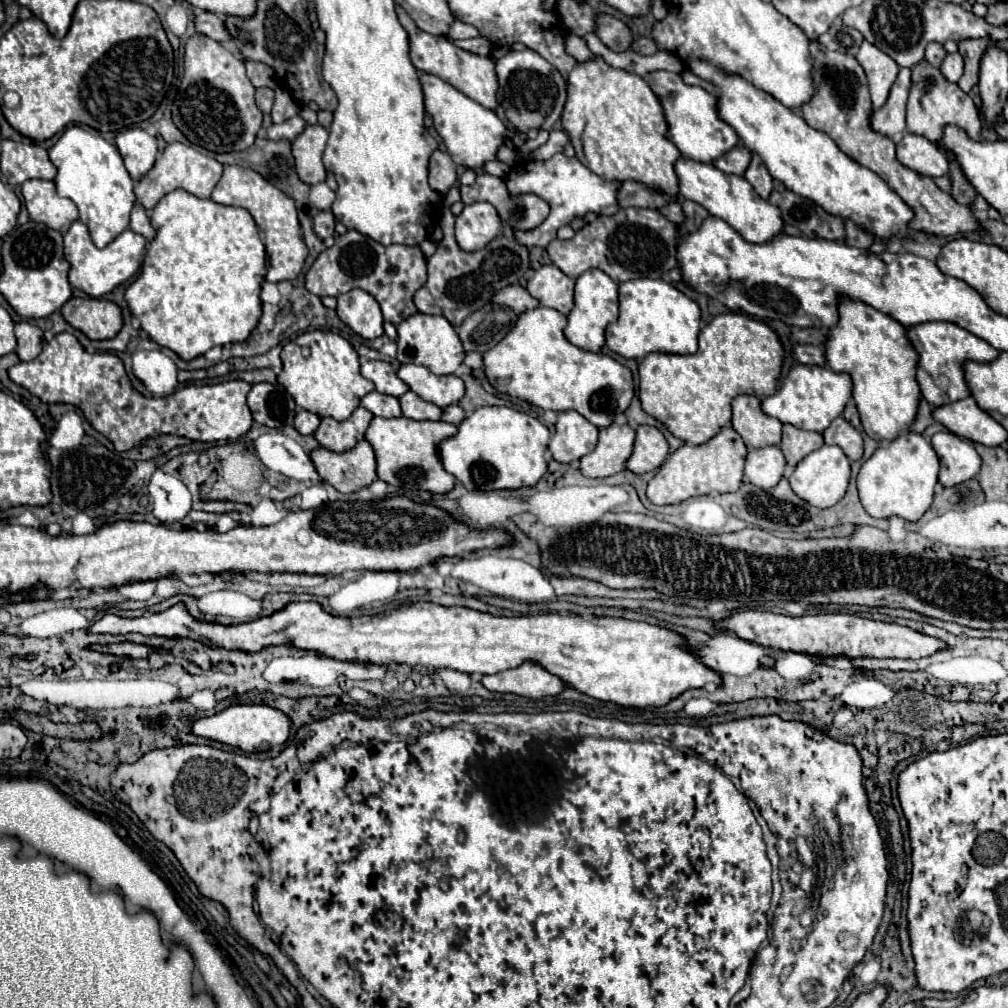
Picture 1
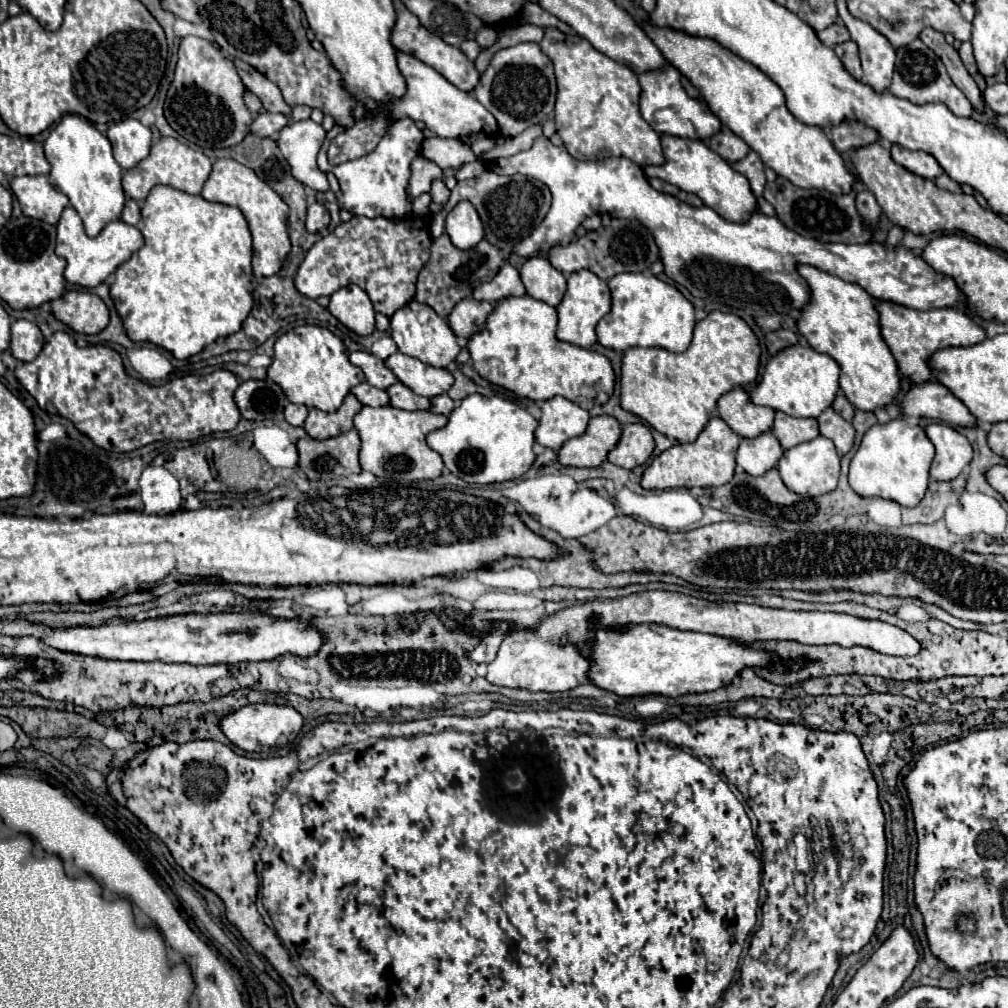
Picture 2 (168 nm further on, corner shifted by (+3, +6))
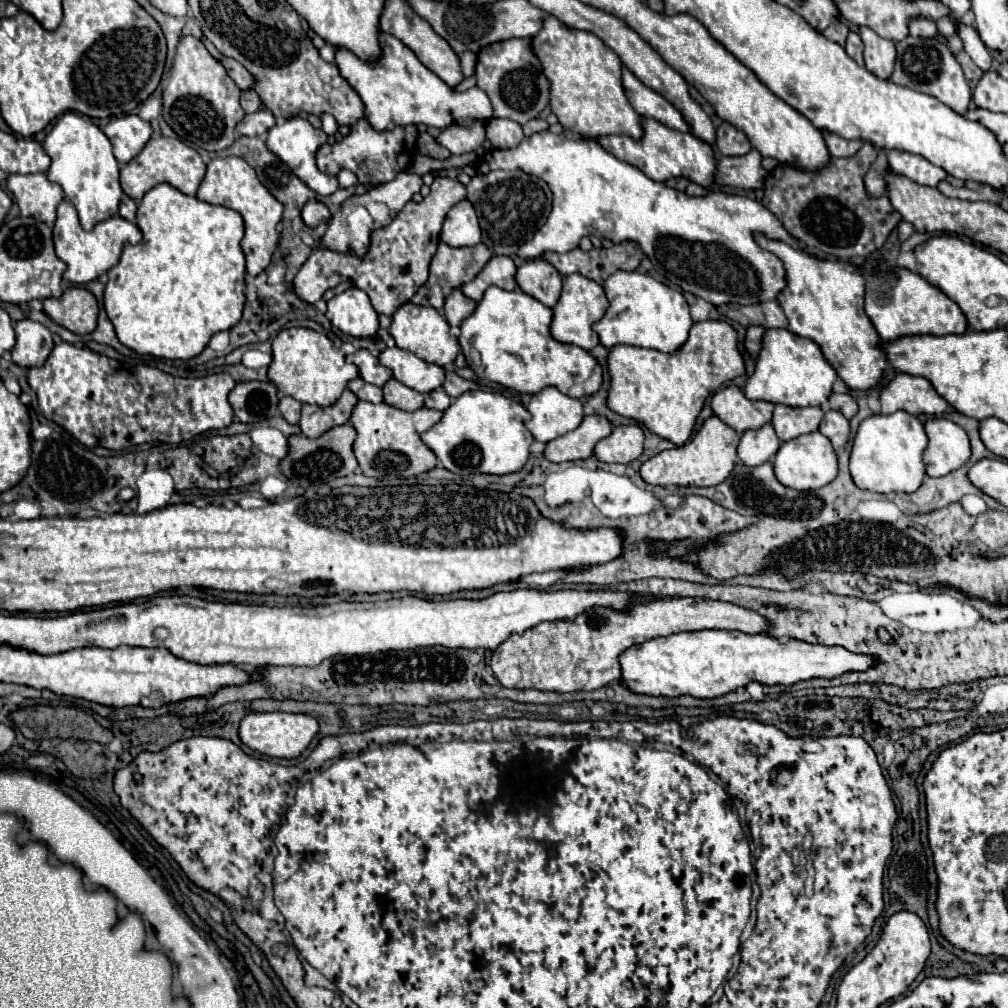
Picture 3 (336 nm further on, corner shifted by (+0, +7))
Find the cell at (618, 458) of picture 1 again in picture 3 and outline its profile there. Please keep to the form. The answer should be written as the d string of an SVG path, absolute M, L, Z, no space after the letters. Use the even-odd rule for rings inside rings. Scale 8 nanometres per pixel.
M599 414L585 416L581 426L547 442L545 458L549 462L569 462L569 460L585 460L593 456L593 448L599 440L607 438L613 432L613 424Z

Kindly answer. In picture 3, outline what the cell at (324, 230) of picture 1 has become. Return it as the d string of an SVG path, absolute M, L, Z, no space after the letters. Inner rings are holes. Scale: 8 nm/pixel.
M309 200L303 206L303 220L305 220L305 224L309 228L315 228L317 224L321 224L321 222L325 222L329 218L331 218L329 208L323 202L319 202L319 200Z

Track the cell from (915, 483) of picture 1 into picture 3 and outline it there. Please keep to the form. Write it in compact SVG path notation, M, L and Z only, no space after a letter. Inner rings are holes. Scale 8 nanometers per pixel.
M903 410L895 414L879 414L861 422L853 452L851 452L851 476L861 490L871 490L879 494L905 492L911 494L919 488L925 478L923 452L929 444L923 424L917 416Z

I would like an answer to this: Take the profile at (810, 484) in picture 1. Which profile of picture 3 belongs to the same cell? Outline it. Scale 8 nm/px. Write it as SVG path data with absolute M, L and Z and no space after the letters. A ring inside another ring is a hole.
M821 432L803 434L795 440L783 442L779 452L775 454L773 468L775 468L777 480L793 490L819 490L829 482L833 482L839 470L835 450L831 448L831 440L827 440L827 436L823 436Z

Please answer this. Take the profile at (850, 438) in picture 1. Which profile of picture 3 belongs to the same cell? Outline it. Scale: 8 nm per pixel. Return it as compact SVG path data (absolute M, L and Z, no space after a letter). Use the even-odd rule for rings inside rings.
M827 410L819 426L819 432L823 432L831 440L833 448L839 452L849 440L849 420L837 410Z

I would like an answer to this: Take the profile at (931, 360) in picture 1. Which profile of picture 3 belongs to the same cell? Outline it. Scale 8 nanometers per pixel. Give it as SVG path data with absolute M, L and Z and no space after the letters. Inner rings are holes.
M897 268L897 272L899 278L893 278L887 272L877 272L869 276L865 284L867 286L865 312L885 344L895 342L903 336L921 336L921 334L947 336L967 332L969 328L967 318L953 300L949 300L939 288L931 286L919 274L913 274L905 268Z

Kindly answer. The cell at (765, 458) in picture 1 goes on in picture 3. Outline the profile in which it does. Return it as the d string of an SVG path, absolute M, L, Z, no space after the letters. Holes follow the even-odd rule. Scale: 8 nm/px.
M765 424L759 430L747 430L741 436L737 456L747 466L759 466L763 462L769 462L775 458L777 450L781 446L781 440L777 438L771 424Z

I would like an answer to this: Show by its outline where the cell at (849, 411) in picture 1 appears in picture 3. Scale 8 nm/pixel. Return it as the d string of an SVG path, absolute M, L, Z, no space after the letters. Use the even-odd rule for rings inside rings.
M831 394L829 408L839 410L847 420L851 420L857 414L857 402L849 394Z

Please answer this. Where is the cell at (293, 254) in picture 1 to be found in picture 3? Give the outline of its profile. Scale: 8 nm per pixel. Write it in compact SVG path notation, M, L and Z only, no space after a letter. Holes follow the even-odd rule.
M239 156L229 158L213 158L207 164L207 174L197 190L197 198L209 204L219 204L231 210L237 210L243 216L245 222L245 238L241 242L241 248L247 258L247 272L251 276L257 276L265 272L273 260L273 254L279 244L279 232L277 224L281 222L283 204L271 196L271 192L259 182L255 170Z

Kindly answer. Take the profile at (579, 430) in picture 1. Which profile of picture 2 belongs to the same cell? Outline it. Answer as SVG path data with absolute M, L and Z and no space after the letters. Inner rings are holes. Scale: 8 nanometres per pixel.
M552 397L542 403L542 415L536 429L536 441L554 451L572 437L580 437L588 425L588 411L564 397Z

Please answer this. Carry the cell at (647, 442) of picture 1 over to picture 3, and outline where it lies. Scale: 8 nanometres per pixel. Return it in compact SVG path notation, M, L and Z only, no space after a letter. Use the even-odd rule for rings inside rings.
M617 426L613 428L613 434L603 438L595 446L595 458L601 462L619 462L629 464L641 456L645 448L645 434L639 426Z

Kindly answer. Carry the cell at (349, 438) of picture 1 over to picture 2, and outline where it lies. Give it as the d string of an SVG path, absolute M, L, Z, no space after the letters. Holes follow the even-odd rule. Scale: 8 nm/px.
M346 395L340 409L326 413L320 409L310 409L304 421L304 429L312 439L328 439L336 437L348 429L352 429L354 415L362 409L362 403L354 395Z

